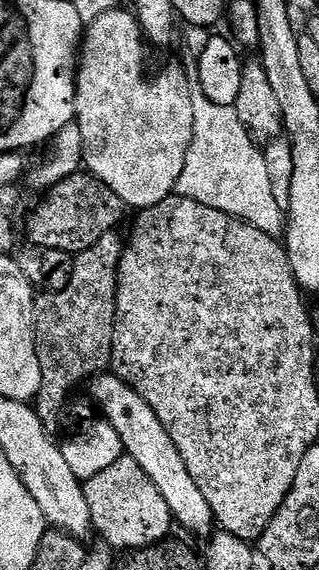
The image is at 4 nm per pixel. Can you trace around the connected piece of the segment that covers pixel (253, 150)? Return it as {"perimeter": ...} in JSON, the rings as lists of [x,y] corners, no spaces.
{"perimeter":[[[196,89],[193,96],[193,140],[185,156],[185,168],[181,168],[181,176],[175,185],[175,194],[181,198],[197,200],[197,204],[205,204],[209,208],[217,208],[217,212],[225,212],[229,216],[240,218],[253,228],[261,228],[261,232],[274,238],[284,237],[285,213],[273,197],[266,156],[260,143],[252,138],[245,124],[241,124],[234,106],[213,104],[213,100],[209,100],[209,96],[205,96],[201,89]]]}

